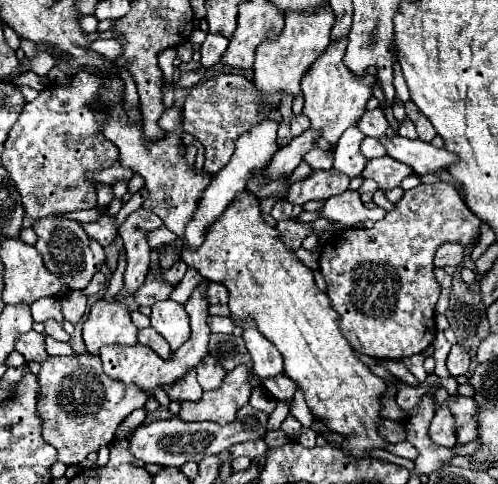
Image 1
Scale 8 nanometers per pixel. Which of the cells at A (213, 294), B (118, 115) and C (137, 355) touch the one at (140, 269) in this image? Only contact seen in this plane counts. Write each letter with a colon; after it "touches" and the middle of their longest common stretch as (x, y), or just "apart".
A: apart
B: touches (159, 217)
C: apart

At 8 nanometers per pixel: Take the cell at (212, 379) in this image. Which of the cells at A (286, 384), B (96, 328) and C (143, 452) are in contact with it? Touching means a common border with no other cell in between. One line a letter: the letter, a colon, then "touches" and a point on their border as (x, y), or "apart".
A: apart
B: apart
C: apart

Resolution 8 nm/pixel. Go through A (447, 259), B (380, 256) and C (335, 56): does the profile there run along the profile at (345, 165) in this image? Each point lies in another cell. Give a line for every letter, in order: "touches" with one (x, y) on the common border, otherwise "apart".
A: apart
B: apart
C: touches (342, 134)

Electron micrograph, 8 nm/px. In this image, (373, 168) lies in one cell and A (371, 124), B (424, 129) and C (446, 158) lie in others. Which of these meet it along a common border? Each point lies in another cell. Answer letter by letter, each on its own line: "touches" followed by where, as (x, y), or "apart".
A: apart
B: apart
C: touches (401, 162)

